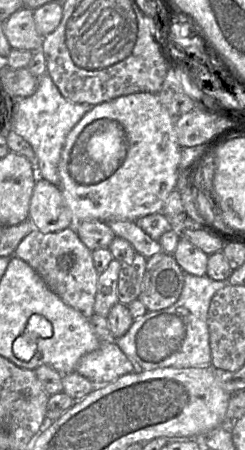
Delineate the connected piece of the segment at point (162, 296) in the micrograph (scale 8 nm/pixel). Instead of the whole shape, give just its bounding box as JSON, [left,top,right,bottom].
[137,252,185,312]

